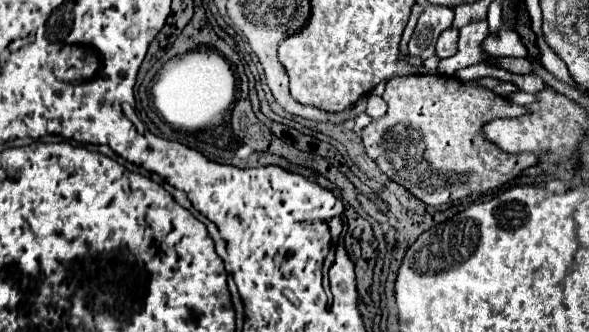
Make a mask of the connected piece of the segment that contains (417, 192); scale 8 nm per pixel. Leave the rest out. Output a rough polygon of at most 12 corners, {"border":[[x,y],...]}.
{"border":[[456,76],[388,80],[362,132],[428,206],[538,164],[482,136],[526,108]]}

